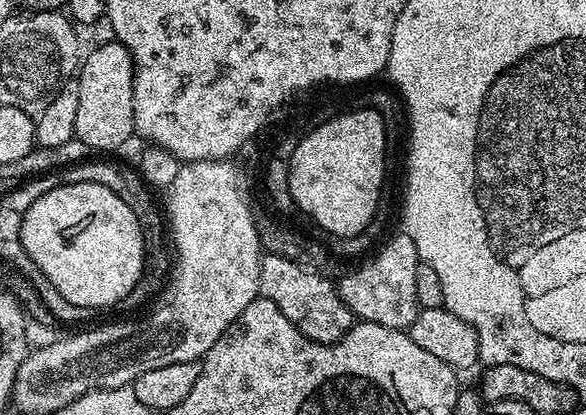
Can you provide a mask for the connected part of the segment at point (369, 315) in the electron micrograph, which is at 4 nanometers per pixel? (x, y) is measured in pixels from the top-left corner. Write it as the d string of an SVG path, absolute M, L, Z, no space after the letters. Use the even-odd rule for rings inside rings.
M404 234L393 236L370 260L365 260L354 272L346 274L337 284L341 301L352 310L358 321L375 322L379 326L408 330L419 311L415 294L415 274L421 265L421 257L415 250L415 242Z

